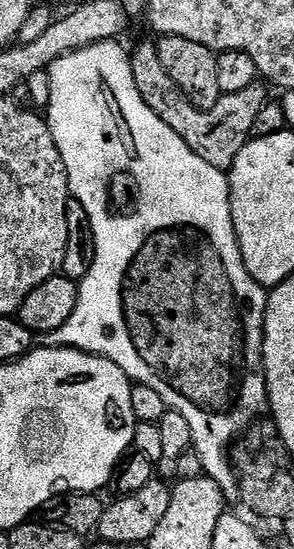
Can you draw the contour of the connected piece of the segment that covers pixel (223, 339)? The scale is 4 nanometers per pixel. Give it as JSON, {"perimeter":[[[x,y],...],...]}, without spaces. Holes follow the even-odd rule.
{"perimeter":[[[118,41],[95,42],[91,46],[86,46],[84,50],[75,50],[72,54],[61,56],[49,68],[51,76],[51,95],[49,104],[45,108],[45,117],[47,127],[51,129],[53,140],[61,152],[61,160],[67,169],[67,189],[70,197],[75,198],[85,208],[89,216],[89,224],[93,228],[93,240],[95,241],[95,259],[93,268],[78,283],[79,295],[77,296],[77,308],[73,308],[73,316],[61,324],[53,333],[46,335],[45,342],[48,346],[69,346],[72,350],[83,350],[87,354],[97,354],[100,358],[107,358],[121,372],[125,372],[132,383],[153,388],[165,400],[168,410],[175,410],[185,420],[189,420],[189,432],[191,433],[191,444],[199,459],[203,461],[203,473],[208,478],[217,483],[223,489],[223,495],[228,500],[234,499],[237,494],[237,470],[227,459],[227,449],[235,442],[235,437],[242,430],[247,430],[251,426],[251,421],[259,413],[268,409],[267,401],[267,377],[263,371],[263,315],[261,313],[261,298],[251,294],[246,298],[243,295],[243,286],[239,281],[245,284],[251,282],[249,272],[245,269],[236,268],[230,274],[227,266],[223,263],[223,258],[219,255],[219,250],[198,230],[195,226],[225,226],[233,227],[233,216],[231,215],[231,184],[228,175],[222,170],[213,168],[197,152],[193,152],[181,140],[181,136],[153,112],[141,100],[141,92],[134,90],[135,81],[133,80],[133,68],[128,51],[119,47]],[[135,105],[143,113],[143,122],[119,122],[115,115],[115,110],[123,110],[126,106]],[[248,314],[251,317],[251,323],[248,324],[243,317]]]}

